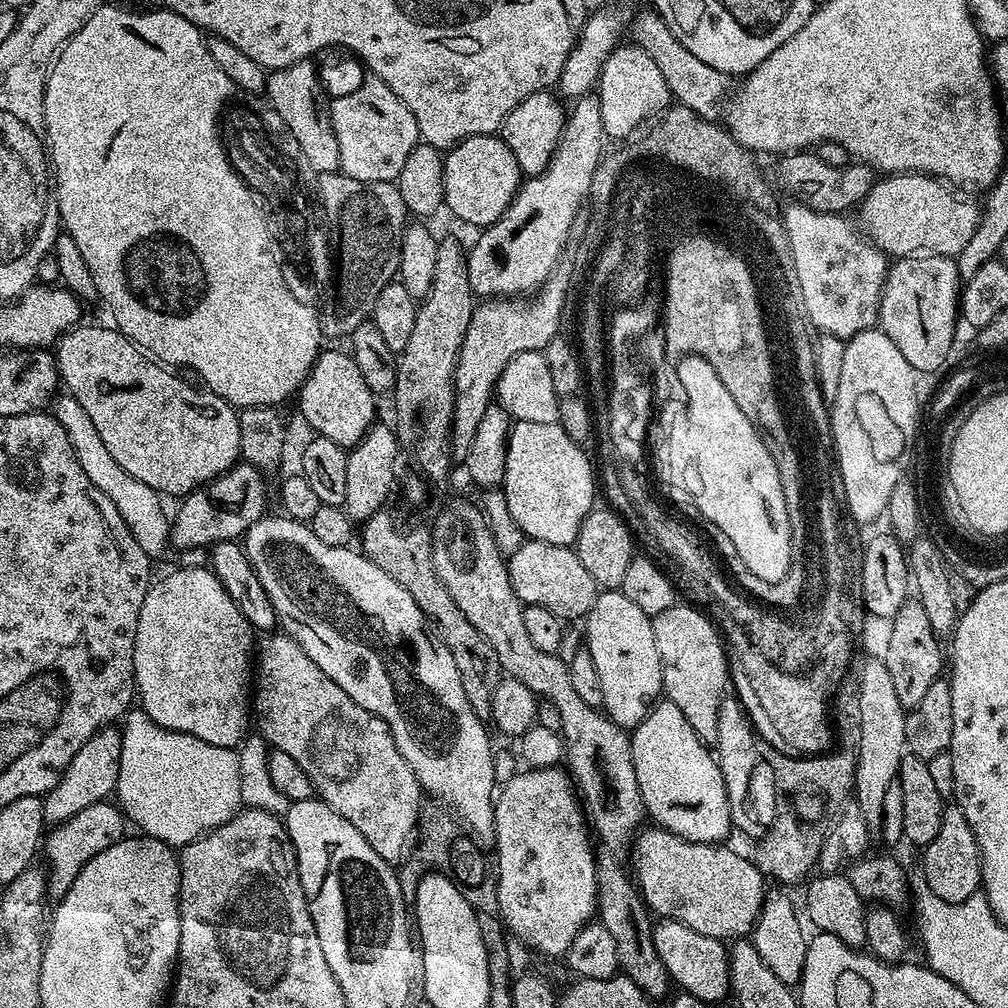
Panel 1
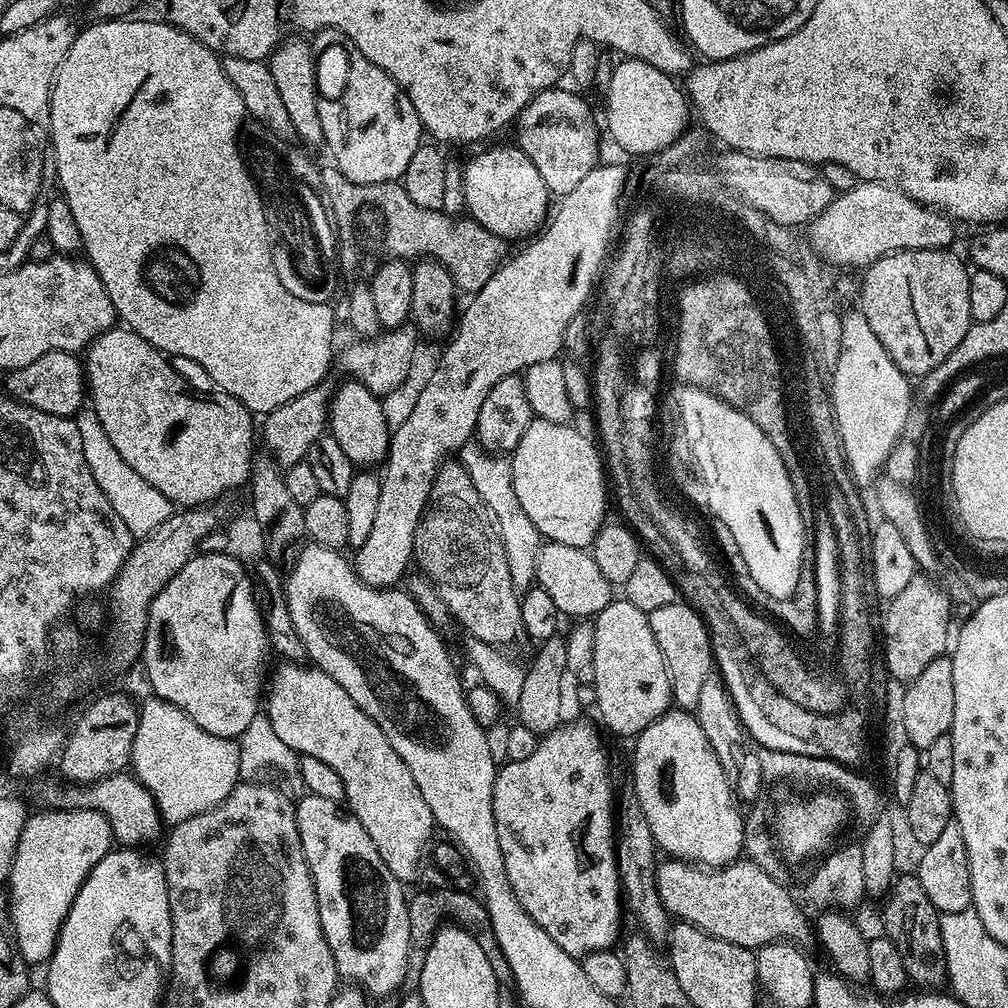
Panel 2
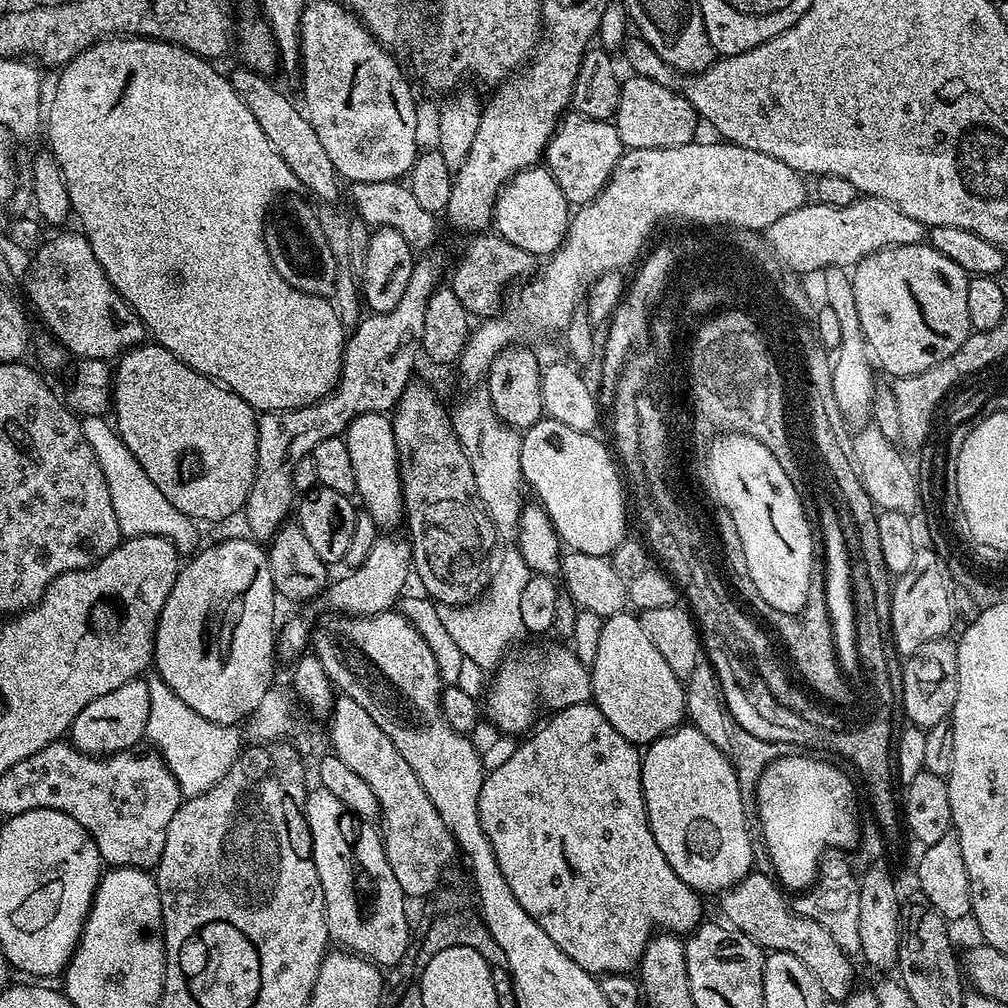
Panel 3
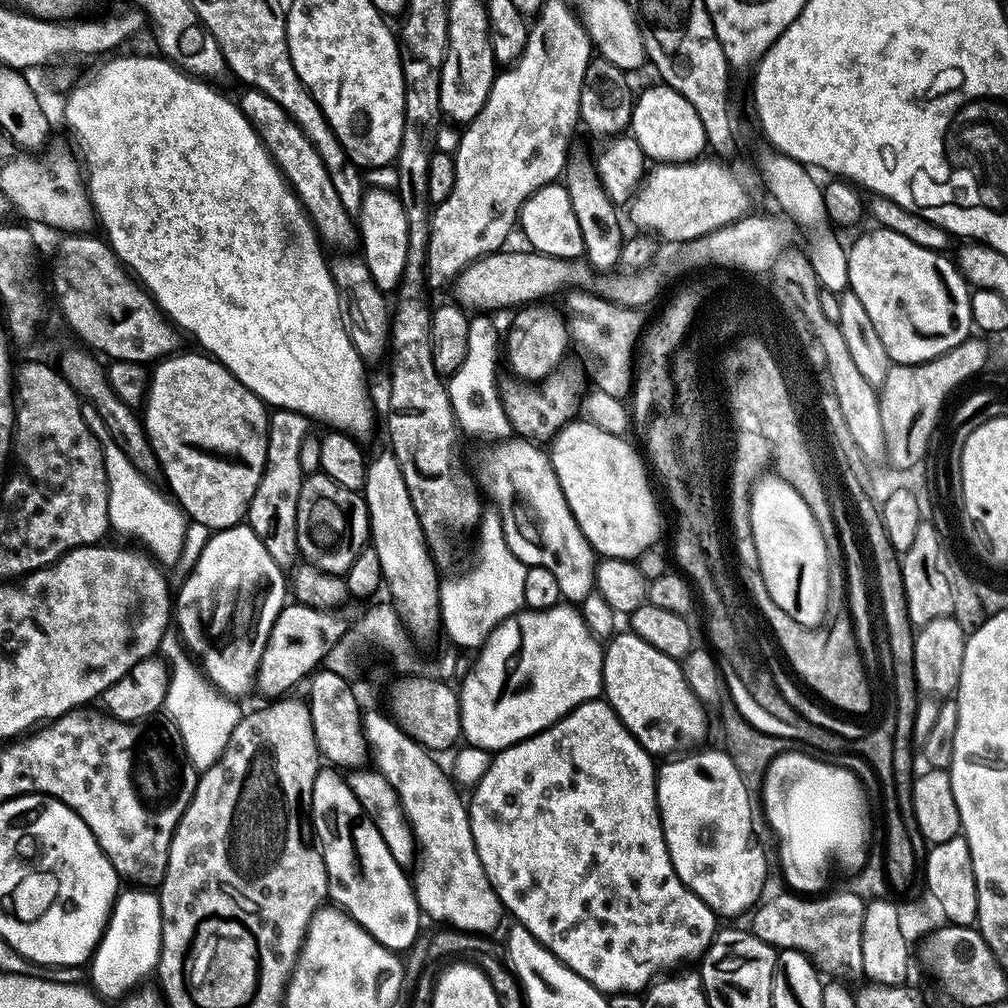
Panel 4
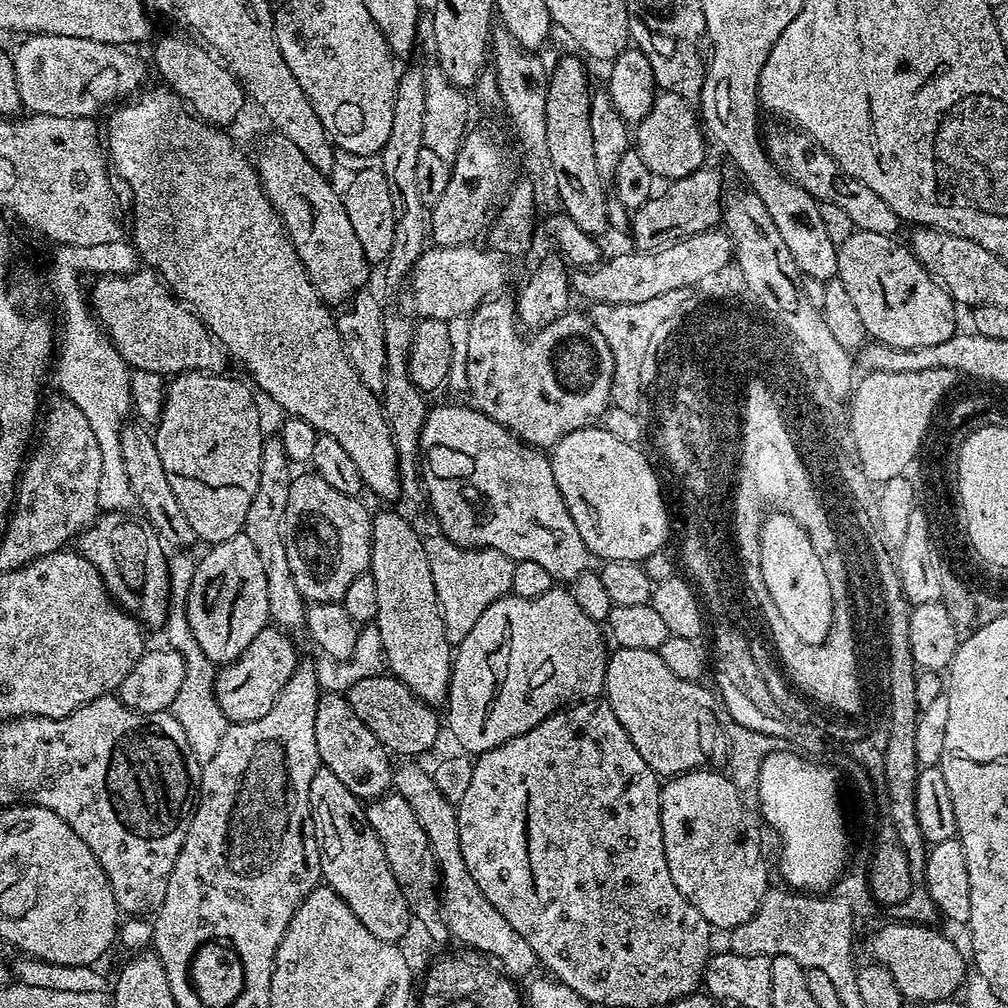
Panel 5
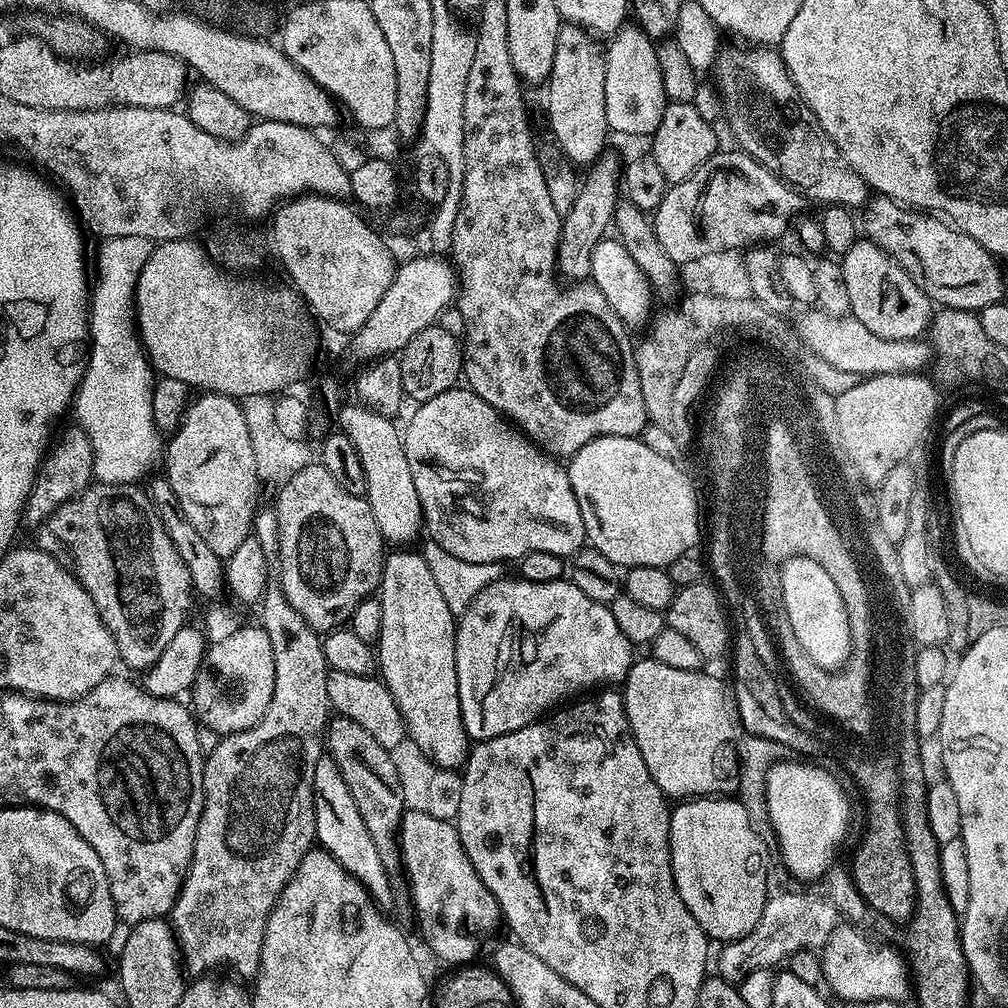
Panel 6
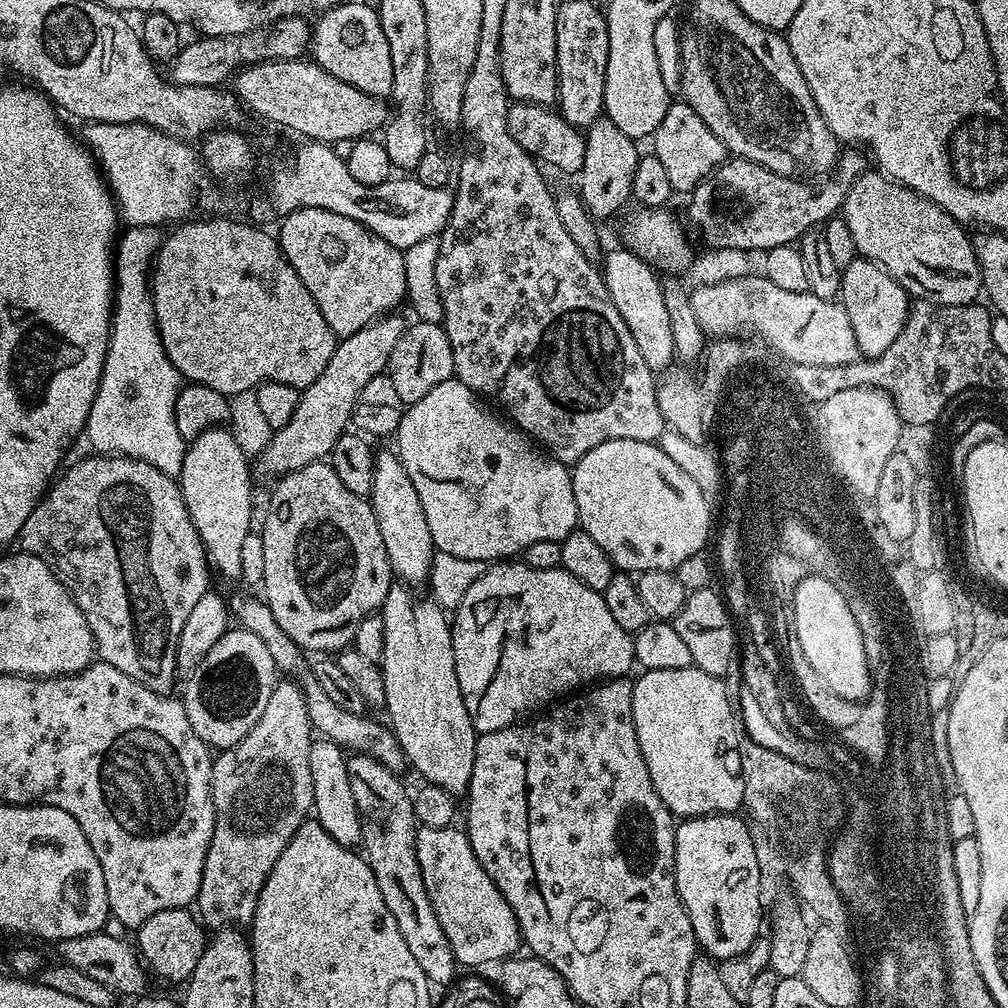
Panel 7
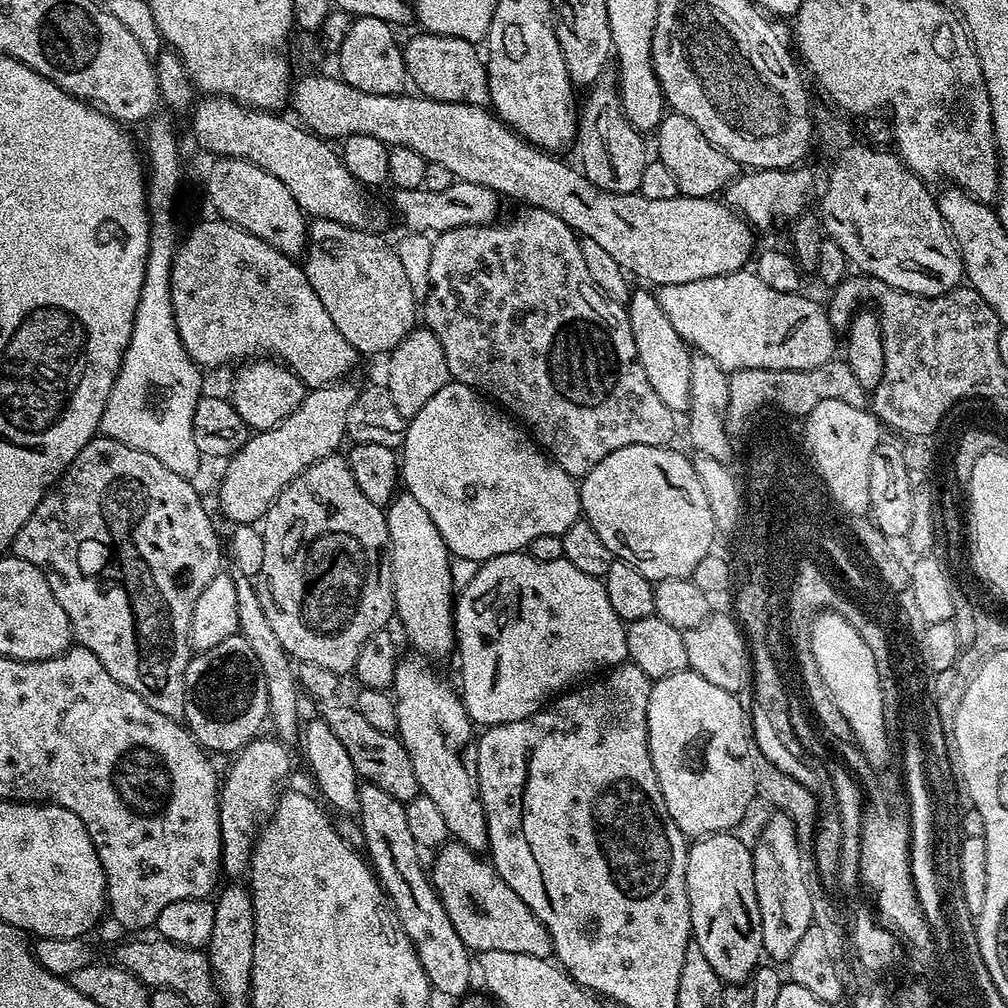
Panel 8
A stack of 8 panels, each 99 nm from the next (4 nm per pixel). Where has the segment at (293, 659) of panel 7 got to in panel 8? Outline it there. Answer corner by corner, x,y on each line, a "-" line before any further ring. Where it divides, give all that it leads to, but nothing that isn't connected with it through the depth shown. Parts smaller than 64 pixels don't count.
340,703
327,705
325,712
322,712
322,718
346,748
354,763
356,775
361,781
380,787
391,798
403,802
410,802
412,799
415,801
421,795
418,778
414,775
410,754
406,754
406,746
400,737
378,730
378,726
370,726
370,722
366,722
366,718
362,718
362,714
353,705
344,706

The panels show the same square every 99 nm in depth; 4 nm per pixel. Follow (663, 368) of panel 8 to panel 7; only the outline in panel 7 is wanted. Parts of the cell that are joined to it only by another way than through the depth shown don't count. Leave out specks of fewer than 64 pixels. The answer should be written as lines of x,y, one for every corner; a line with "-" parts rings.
619,247
614,249
609,256
607,253
603,257
604,285
618,314
622,314
622,318
634,338
634,346
638,346
646,366
652,369
653,373
663,373
673,367
672,362
674,363
676,348
674,337
671,334
669,311
666,310
663,297
661,277
657,275
648,261
643,260
641,256
635,256
633,252
628,251
627,247

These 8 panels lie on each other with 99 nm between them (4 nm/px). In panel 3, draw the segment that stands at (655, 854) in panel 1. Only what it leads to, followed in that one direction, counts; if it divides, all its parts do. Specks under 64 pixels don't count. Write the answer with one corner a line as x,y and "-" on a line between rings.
753,870
719,897
720,908
725,916
723,919
768,952
794,954
794,958
803,962
806,970
810,970
810,974
818,978
818,986
822,986
825,997
829,1001
842,1002
854,991
853,957
844,952
838,942
834,942
824,921
796,910
791,912
780,892
784,893
781,885
774,882
773,877
764,877
760,872

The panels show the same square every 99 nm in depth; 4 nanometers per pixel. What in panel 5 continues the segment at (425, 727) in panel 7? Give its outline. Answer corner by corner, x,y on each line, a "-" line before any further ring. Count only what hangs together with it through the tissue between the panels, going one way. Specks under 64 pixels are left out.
377,511
373,515
370,571
378,585
378,614
374,625
380,631
391,675
424,703
443,705
448,698
448,683
452,681
454,645
446,634
424,540
406,517
396,512

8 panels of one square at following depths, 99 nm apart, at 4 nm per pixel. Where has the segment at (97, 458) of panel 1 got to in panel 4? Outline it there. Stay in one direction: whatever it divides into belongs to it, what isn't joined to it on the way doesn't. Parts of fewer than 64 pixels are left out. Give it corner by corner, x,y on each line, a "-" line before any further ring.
93,406
84,408
86,426
98,438
102,458
106,466
106,482
108,483
108,526
113,533
121,532
132,540
137,540
165,569
175,569
180,563
182,542
186,542
186,530
189,521
183,511
167,495
158,496
150,486
150,480
143,472
135,468
120,449
118,442
107,428
103,415

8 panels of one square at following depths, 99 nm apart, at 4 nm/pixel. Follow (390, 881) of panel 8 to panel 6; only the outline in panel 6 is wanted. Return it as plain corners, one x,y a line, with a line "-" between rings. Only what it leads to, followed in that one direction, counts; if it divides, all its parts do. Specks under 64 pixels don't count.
339,714
333,715
326,725
326,752
338,766
338,770
342,770
346,786
350,786
354,806
358,806
362,822
365,823
378,854
381,855
383,868
389,875
397,875
403,869
399,828
406,811
406,803
404,804
400,774
392,758
393,753
367,734
362,726
358,726
358,722

